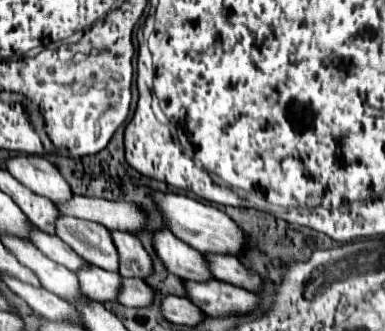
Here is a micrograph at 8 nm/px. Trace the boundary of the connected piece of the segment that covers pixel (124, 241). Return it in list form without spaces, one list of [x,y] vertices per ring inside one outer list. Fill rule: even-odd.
[[[111,232],[113,242],[119,250],[121,264],[119,264],[119,274],[123,278],[149,278],[153,274],[153,260],[149,252],[143,248],[137,236],[127,234],[127,232]]]

